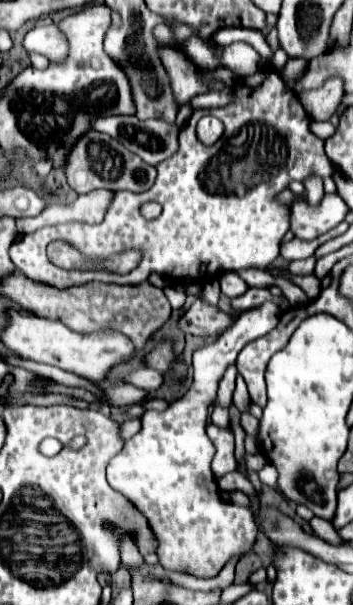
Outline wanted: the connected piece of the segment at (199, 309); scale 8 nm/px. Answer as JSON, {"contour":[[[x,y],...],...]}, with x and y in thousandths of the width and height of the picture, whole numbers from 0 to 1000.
{"contour":[[[558,494],[541,511],[513,524],[507,544],[558,557],[609,557],[626,554],[643,540],[654,540],[666,527],[671,521],[632,517],[620,507],[581,504],[569,494]]]}

